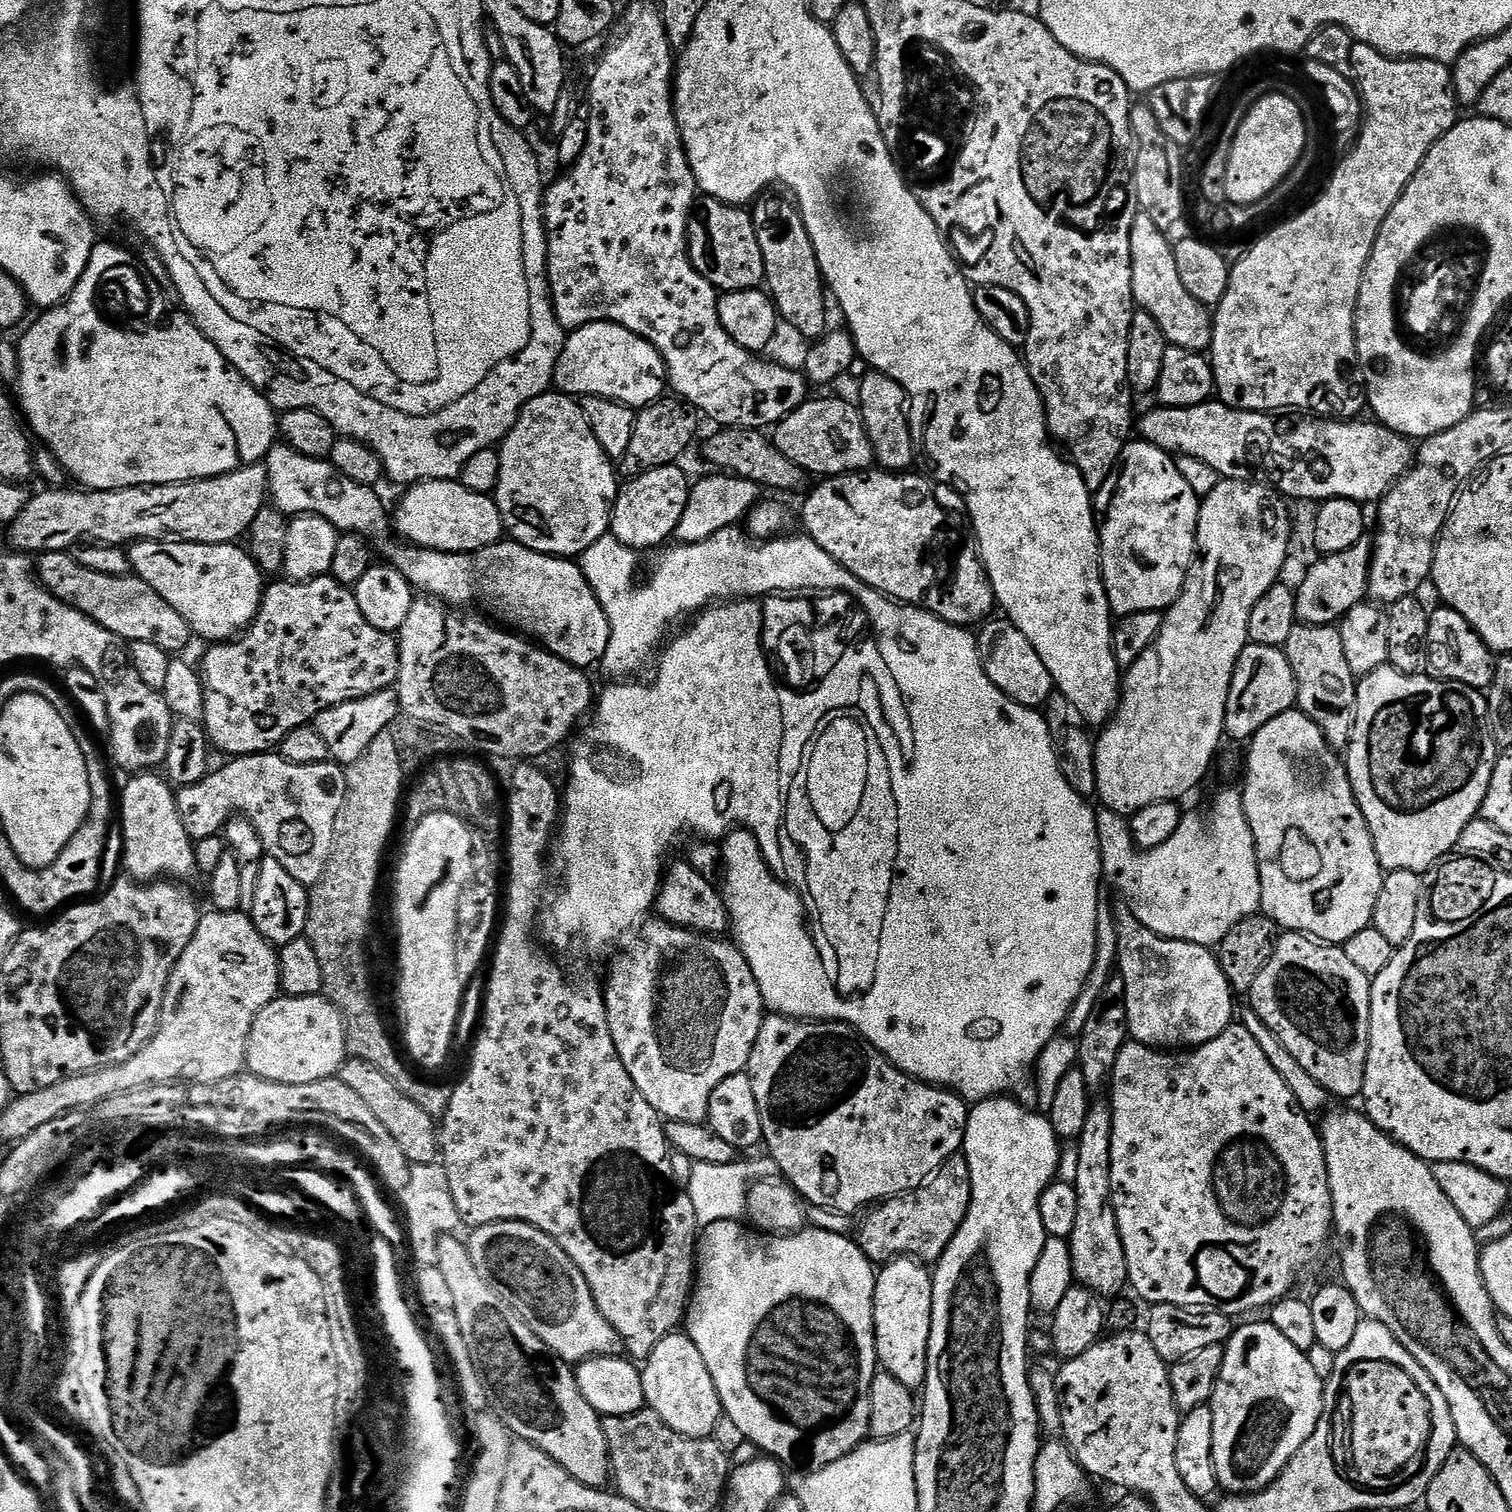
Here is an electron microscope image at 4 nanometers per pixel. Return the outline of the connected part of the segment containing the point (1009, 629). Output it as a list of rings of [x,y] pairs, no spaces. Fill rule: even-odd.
[[[1007,618],[989,619],[977,635],[980,660],[986,670],[987,677],[1007,697],[1025,705],[1027,708],[1039,709],[1047,705],[1049,698],[1055,693],[1055,684],[1050,677],[1050,670],[1039,657],[1034,646]]]

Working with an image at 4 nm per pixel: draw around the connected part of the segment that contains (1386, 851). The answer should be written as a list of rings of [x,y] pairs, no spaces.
[[[1390,663],[1382,665],[1370,674],[1359,677],[1356,686],[1356,721],[1354,722],[1352,743],[1346,749],[1346,763],[1356,801],[1366,818],[1366,826],[1372,835],[1378,862],[1385,873],[1398,870],[1427,873],[1429,870],[1435,869],[1451,853],[1448,852],[1451,848],[1453,851],[1459,845],[1462,830],[1466,830],[1466,826],[1471,820],[1477,819],[1480,807],[1484,804],[1490,786],[1490,778],[1494,774],[1497,755],[1498,745],[1492,736],[1488,719],[1488,702],[1481,689],[1471,688],[1465,684],[1450,684],[1447,680],[1437,680],[1428,674],[1408,676],[1393,668]]]

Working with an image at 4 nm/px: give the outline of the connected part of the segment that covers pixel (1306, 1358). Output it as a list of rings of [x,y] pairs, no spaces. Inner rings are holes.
[[[1271,1322],[1264,1324],[1244,1324],[1235,1329],[1231,1338],[1228,1339],[1224,1349],[1224,1361],[1220,1376],[1216,1379],[1216,1389],[1210,1401],[1210,1407],[1214,1414],[1214,1470],[1220,1483],[1220,1488],[1228,1494],[1247,1494],[1250,1492],[1260,1492],[1268,1488],[1279,1478],[1284,1468],[1302,1450],[1302,1446],[1311,1436],[1316,1435],[1316,1427],[1324,1413],[1324,1390],[1326,1387],[1325,1377],[1318,1374],[1318,1370],[1313,1366],[1309,1353],[1298,1350],[1298,1346],[1293,1346],[1288,1339],[1278,1330],[1274,1330]]]

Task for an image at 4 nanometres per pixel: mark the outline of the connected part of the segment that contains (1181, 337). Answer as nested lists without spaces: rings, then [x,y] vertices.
[[[1137,211],[1130,230],[1132,251],[1132,299],[1139,311],[1148,312],[1162,326],[1162,334],[1173,348],[1207,353],[1212,346],[1213,313],[1202,305],[1182,286],[1178,278],[1178,262],[1173,241],[1167,240],[1165,229],[1159,228],[1146,213]]]

